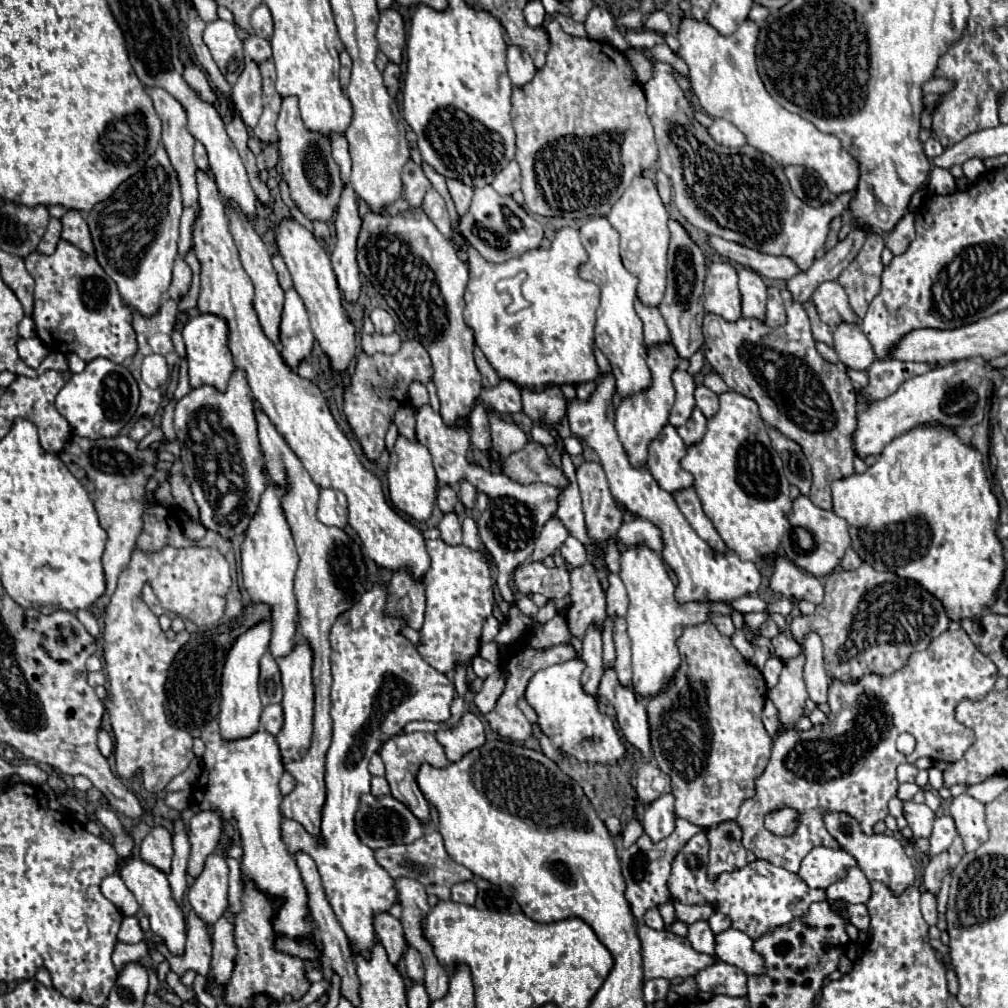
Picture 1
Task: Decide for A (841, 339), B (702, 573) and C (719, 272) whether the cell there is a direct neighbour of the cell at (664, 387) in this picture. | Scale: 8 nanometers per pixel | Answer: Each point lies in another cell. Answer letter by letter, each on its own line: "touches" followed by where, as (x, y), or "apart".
A: apart
B: touches (622, 443)
C: apart

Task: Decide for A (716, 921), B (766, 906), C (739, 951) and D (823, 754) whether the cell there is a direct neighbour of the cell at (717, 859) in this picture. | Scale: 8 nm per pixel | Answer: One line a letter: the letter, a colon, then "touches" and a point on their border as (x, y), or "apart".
A: apart
B: touches (708, 861)
C: apart
D: touches (742, 835)

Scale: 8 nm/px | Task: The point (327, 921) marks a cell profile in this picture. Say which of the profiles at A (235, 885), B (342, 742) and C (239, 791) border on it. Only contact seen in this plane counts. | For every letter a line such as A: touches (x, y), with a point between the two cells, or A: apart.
A: apart
B: touches (325, 893)
C: touches (302, 883)

